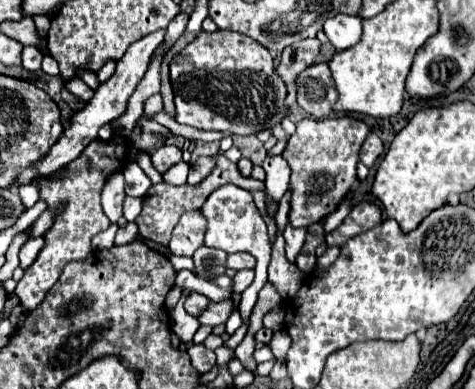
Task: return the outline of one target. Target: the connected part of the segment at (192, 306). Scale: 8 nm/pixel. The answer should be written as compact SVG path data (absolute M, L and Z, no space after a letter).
M191 293L189 297L185 297L185 311L189 311L189 315L197 317L201 311L205 311L205 305L209 305L209 299L201 293Z

